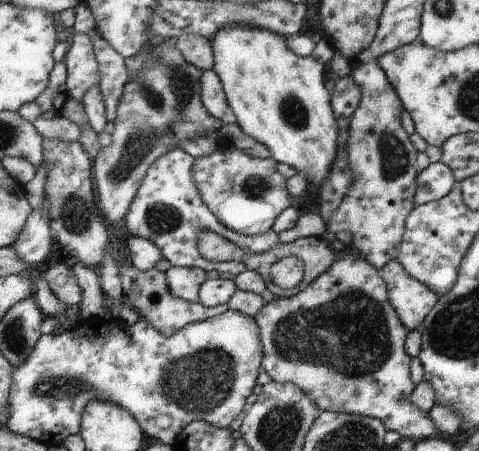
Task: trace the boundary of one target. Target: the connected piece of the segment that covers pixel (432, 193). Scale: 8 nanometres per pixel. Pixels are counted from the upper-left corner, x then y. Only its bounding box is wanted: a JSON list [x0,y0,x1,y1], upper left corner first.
[415,162,457,204]

